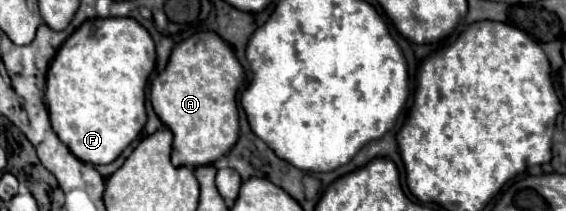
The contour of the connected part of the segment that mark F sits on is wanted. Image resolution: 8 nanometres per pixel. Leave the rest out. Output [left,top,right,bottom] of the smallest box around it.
[46,18,156,164]

